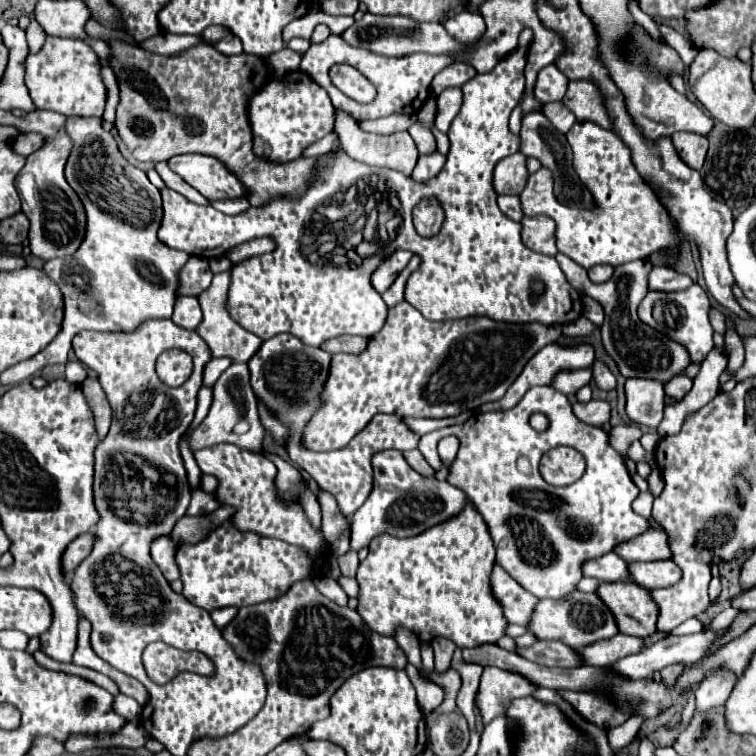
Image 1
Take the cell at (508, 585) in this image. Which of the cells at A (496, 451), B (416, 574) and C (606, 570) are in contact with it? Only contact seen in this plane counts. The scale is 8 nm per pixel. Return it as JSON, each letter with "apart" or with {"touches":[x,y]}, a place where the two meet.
{"A":{"touches":[517,581]},"B":{"touches":[497,597]},"C":"apart"}

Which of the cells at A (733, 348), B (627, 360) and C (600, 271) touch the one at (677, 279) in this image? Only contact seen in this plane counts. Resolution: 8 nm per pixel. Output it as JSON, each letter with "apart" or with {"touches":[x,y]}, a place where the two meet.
{"A":"apart","B":{"touches":[647,278]},"C":"apart"}

